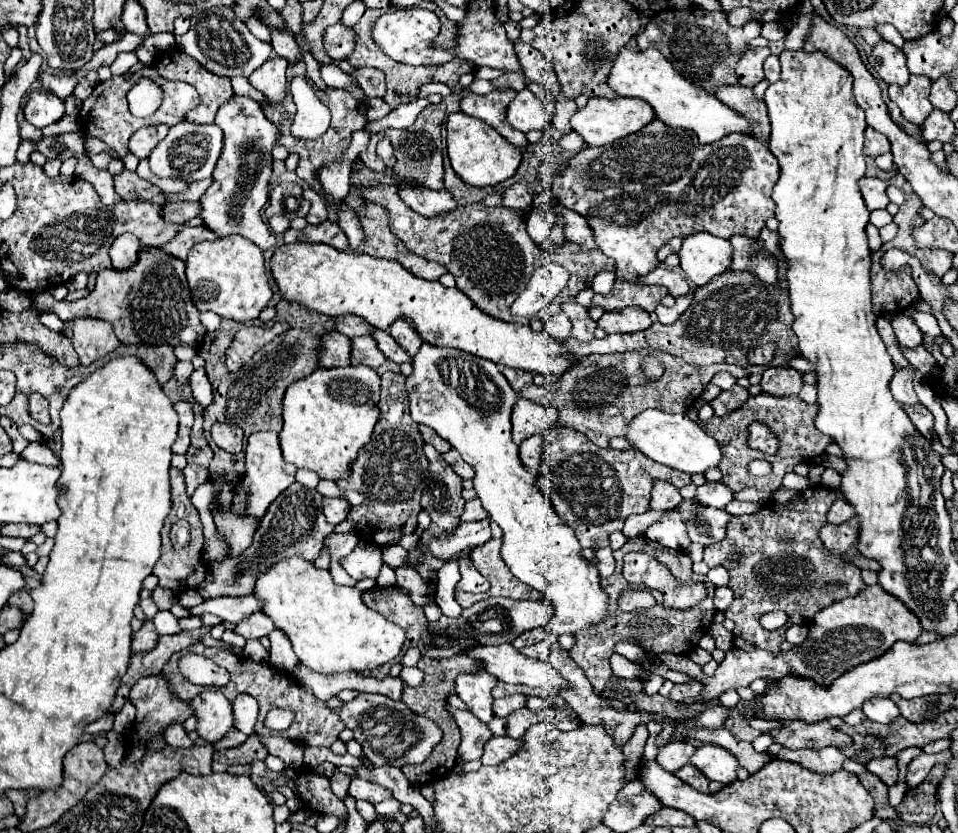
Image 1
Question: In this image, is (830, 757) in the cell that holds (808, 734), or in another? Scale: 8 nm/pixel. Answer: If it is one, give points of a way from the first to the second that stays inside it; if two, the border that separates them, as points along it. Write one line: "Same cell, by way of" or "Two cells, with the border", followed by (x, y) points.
Two cells, with the border (783, 748), (794, 750), (821, 750), (825, 749), (825, 747), (836, 747), (837, 749), (842, 750)

